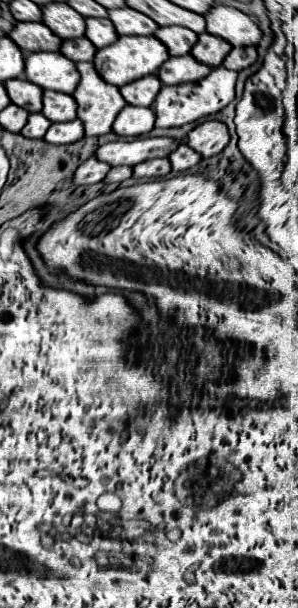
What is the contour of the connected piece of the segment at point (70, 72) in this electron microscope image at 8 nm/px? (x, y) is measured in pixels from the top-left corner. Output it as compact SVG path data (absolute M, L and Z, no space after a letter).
M28 53L24 59L24 73L30 83L36 83L44 91L60 91L72 95L80 73L76 65L62 53Z

